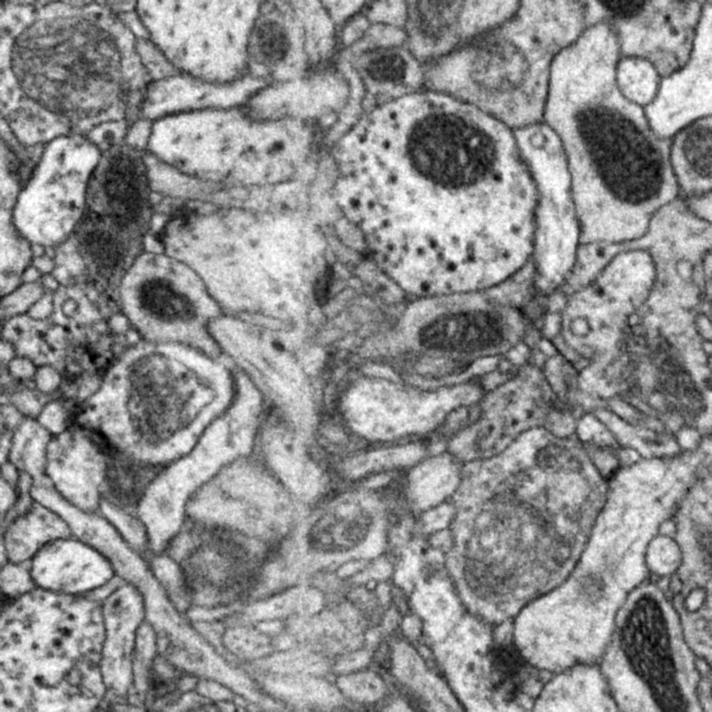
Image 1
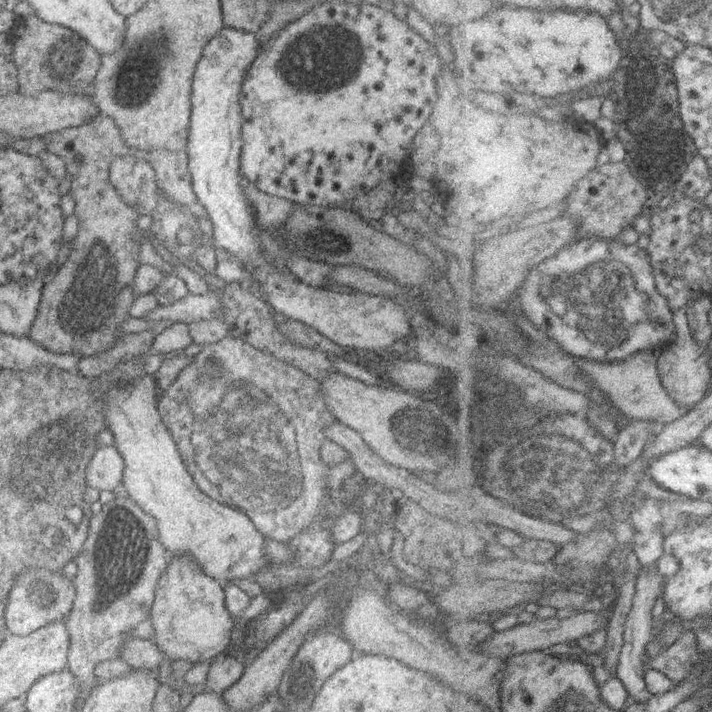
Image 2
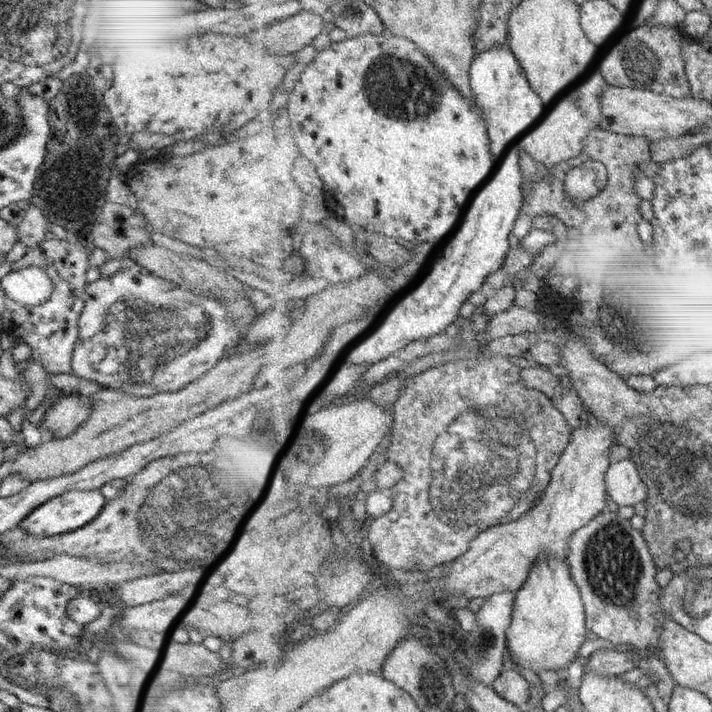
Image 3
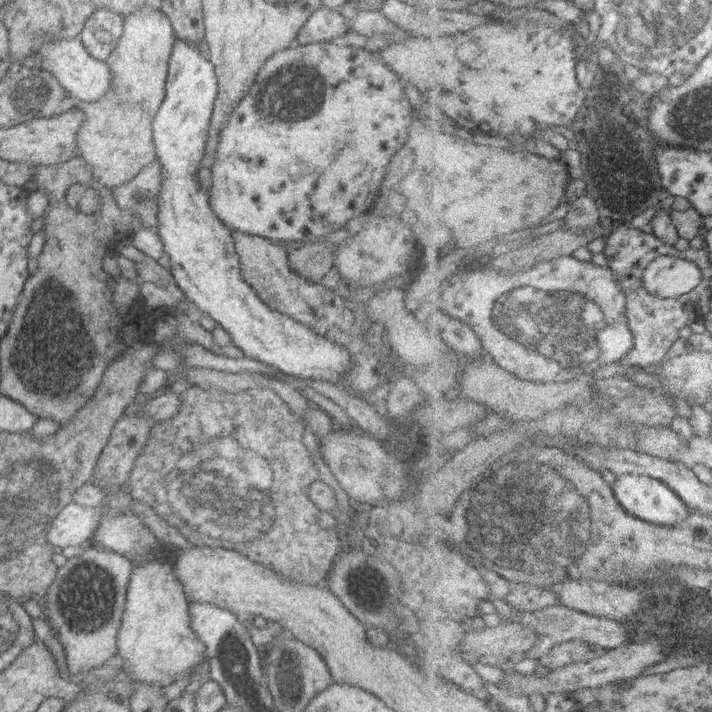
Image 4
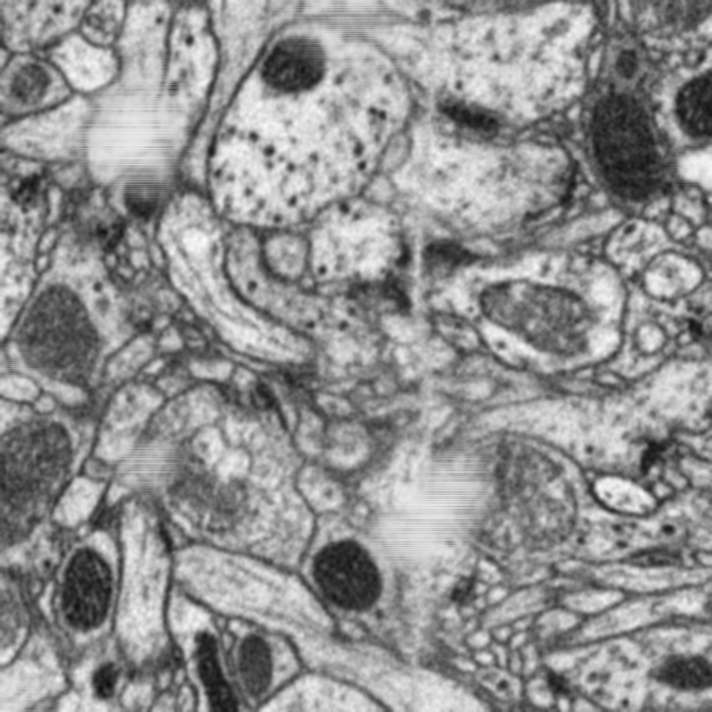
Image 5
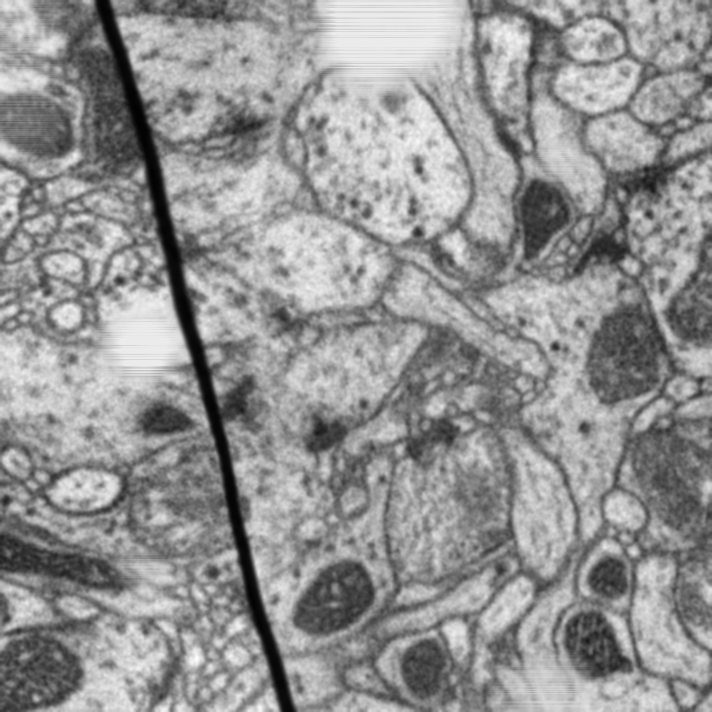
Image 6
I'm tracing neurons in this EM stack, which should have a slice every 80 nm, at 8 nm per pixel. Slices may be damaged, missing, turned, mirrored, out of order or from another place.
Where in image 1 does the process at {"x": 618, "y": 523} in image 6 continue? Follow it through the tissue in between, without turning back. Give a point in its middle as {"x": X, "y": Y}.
{"x": 665, "y": 555}

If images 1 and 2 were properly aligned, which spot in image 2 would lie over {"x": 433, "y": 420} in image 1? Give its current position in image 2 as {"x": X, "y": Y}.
{"x": 332, "y": 329}

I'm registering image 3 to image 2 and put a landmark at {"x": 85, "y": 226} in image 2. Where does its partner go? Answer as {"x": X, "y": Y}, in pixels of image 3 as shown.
{"x": 635, "y": 237}

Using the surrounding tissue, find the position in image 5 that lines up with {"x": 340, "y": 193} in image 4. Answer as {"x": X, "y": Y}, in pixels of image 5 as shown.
{"x": 328, "y": 178}

